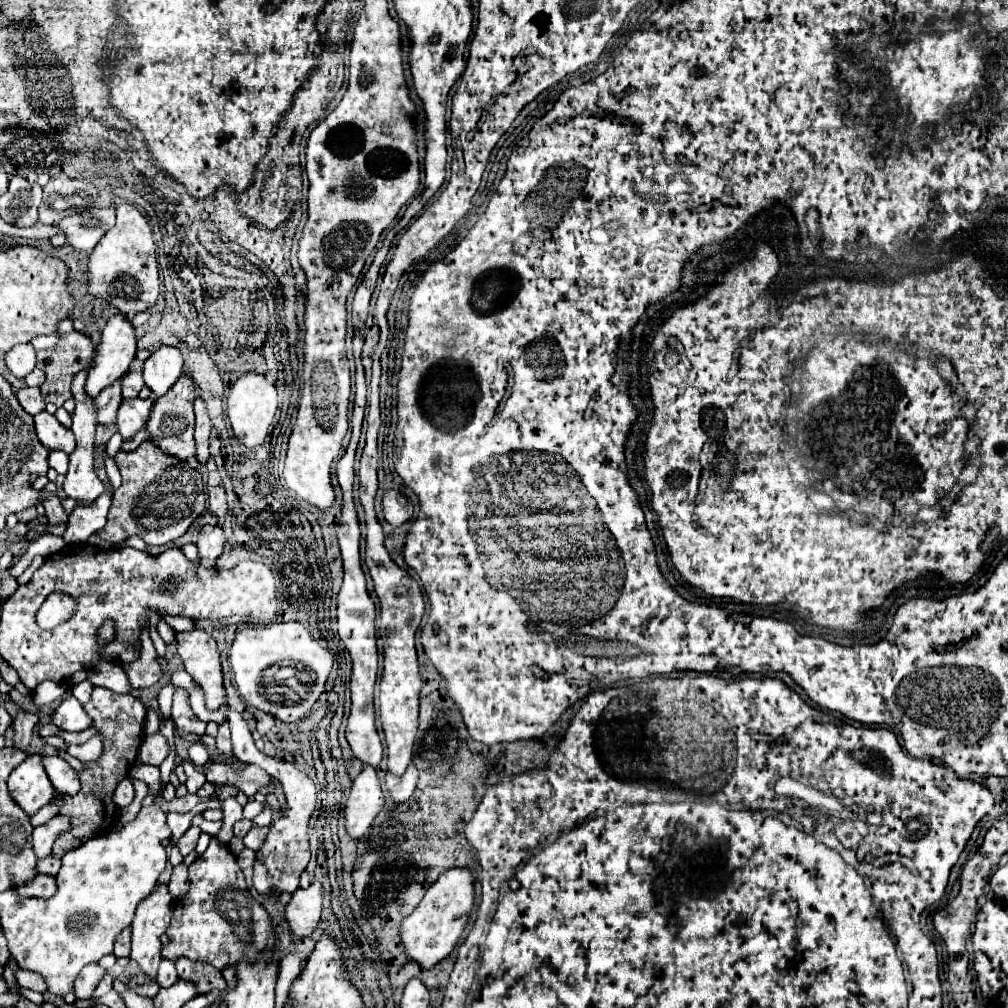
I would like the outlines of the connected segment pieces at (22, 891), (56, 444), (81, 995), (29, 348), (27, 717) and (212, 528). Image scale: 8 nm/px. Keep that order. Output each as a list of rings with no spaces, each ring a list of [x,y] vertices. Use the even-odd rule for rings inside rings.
[[[37,875],[33,881],[17,887],[19,895],[25,897],[53,897],[57,893],[57,879],[53,875]]]
[[[41,411],[35,415],[35,429],[37,429],[37,435],[39,435],[39,441],[47,447],[47,449],[61,449],[65,451],[67,455],[71,455],[73,447],[75,447],[75,439],[73,439],[73,433],[71,429],[63,427],[55,415],[47,413],[47,411]]]
[[[99,963],[85,965],[75,981],[77,999],[91,999],[91,993],[97,987],[97,983],[103,979],[103,975],[105,975],[105,967],[101,967]]]
[[[27,343],[27,345],[13,347],[11,351],[7,351],[5,363],[15,377],[25,377],[27,373],[31,373],[35,369],[35,349],[33,349],[33,345]]]
[[[21,711],[17,715],[17,719],[13,721],[13,745],[21,751],[27,751],[29,743],[31,743],[31,735],[35,729],[35,723],[39,721],[39,717],[35,713],[29,711]]]
[[[207,525],[199,531],[197,537],[197,549],[199,549],[199,557],[205,561],[215,561],[225,545],[225,533],[219,525]]]

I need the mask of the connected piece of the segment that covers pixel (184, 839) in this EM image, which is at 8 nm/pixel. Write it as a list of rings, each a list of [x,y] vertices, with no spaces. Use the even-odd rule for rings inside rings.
[[[191,825],[191,827],[181,835],[181,839],[177,841],[177,847],[179,847],[179,851],[181,851],[181,855],[183,855],[183,857],[185,857],[185,855],[189,855],[189,853],[195,849],[199,835],[201,835],[201,829],[199,829],[199,827],[195,827],[195,825]]]

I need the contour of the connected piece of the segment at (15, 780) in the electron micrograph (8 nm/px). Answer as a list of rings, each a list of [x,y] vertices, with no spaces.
[[[41,753],[27,755],[25,761],[9,775],[9,793],[27,815],[33,815],[47,805],[53,799],[53,791],[55,789],[45,775]]]

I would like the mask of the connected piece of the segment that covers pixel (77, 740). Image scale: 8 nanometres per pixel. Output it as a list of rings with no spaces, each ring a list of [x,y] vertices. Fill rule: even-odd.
[[[90,727],[89,729],[86,729],[81,732],[66,732],[61,730],[58,733],[58,736],[63,738],[66,742],[70,744],[82,745],[82,743],[84,743],[85,741],[87,741],[89,738],[96,734],[99,734],[98,731],[95,728]]]

